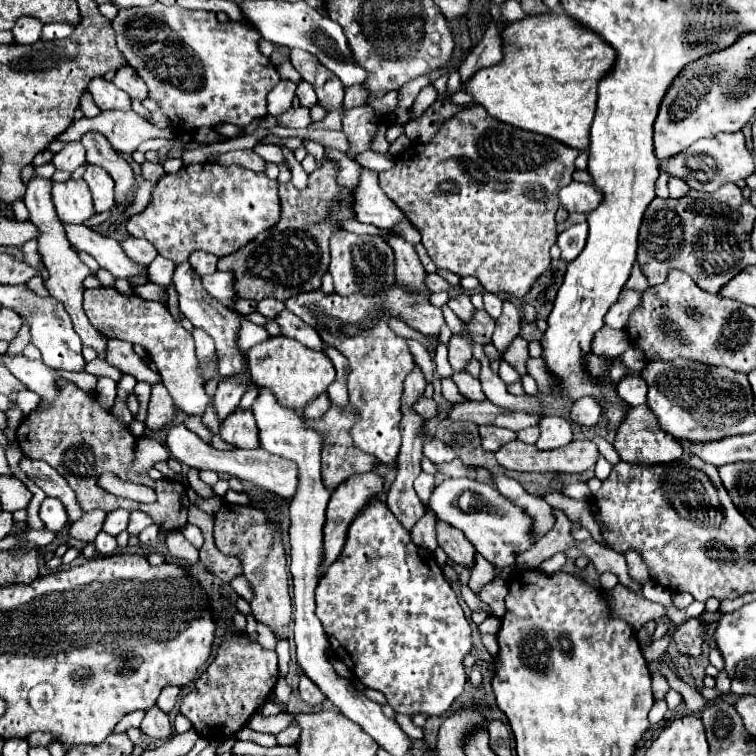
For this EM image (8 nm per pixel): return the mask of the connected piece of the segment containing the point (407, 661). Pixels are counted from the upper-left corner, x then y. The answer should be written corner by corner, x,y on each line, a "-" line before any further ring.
373,499
357,515
355,523
351,523
349,535
347,535
347,541
345,541
345,547
343,547
339,559
333,565
327,567
323,579
319,581
319,585
317,585
317,617
321,619
323,627
327,631
327,637
329,637
329,643
331,643
331,651
335,653
335,657
339,661
343,661
365,687
381,691
387,697
387,703
393,707
395,713
403,713
403,715
409,715
409,717
413,717
417,713
423,713
427,717
431,717
431,715
443,715
453,705
453,701
459,697
459,693
463,691
463,685
465,685
463,657
467,653
471,653
471,647
473,645
471,645
471,629
469,629
469,623
467,623
467,619
463,615
463,609
461,609
461,605
457,601
457,595
451,589
449,581
445,579
441,567
437,565
433,551
427,551
423,547
415,547
415,543
411,541
409,531
395,519
395,515
379,499

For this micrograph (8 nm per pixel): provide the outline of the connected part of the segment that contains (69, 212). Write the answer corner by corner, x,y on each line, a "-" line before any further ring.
69,179
63,183
53,181
51,199
63,223
83,223
95,215
91,191
83,179

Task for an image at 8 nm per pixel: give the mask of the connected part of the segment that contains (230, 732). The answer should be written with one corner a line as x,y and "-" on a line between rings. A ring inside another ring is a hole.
225,635
215,661
193,683
191,693
181,701
181,715
191,721
195,731
205,739
229,739
255,715
271,695
279,679
277,653
263,649
247,635

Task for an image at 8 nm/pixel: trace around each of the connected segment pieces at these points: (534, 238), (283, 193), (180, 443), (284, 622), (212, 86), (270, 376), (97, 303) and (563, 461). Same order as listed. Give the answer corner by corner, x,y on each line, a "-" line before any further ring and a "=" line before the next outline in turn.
471,107
471,109
463,109
459,111
457,115
453,115
449,121
445,121
441,125
441,129
437,131
437,135
427,143
427,145
411,145
397,161
395,161
395,167
385,171
385,173
379,173
379,185
381,189
385,191
385,195
411,219
411,223
417,227
417,231
421,233
421,243
425,245
429,257
433,259
433,263
437,267
443,267
459,277
467,277
467,275
473,275
479,279
479,283
485,287
485,291
489,293
499,293
499,291
505,291
505,293
513,293
515,297
523,297
531,285
535,283
535,279
549,267
551,263
551,257
549,257
549,247
557,241
557,233
555,233
555,211
559,207
559,189
569,185
573,179
573,171
575,171
575,157
579,155
579,151
563,145
563,143
557,143
555,139
549,139
549,137
543,137
543,135
537,135
537,133
531,133
531,131
523,131
523,129
517,129
517,127
511,127
507,123
499,123
497,119
491,119
487,115
487,111
483,111
483,107
=
323,159
321,169
315,169
309,175
309,185
307,189
299,191
293,187
293,183
285,183
279,187
279,197
281,197
281,221
263,231
257,239
235,251
235,255
227,255
227,271
233,273
235,277
235,293
243,299
253,299
261,301
265,297
273,297
279,301
287,301
293,295
313,291
321,287
321,277
329,269
329,237
333,231
337,231
337,221
353,217
353,195
339,189
337,181
337,167
329,161
=
183,425
171,427
167,431
167,449
171,451
171,455
175,459
179,459
181,463
185,463
189,467
227,473
227,475
233,475
233,477
237,477
241,481
255,483
257,487
261,487
265,491
271,491
271,493
277,493
279,497
285,497
285,499
293,499
293,495
295,495
295,489
297,489
297,463
293,463
289,459
283,459
279,455
271,455
271,453
267,453
263,449
217,451
211,445
207,445
205,441
201,441
193,431
189,431
=
225,502
214,516
215,547
225,553
241,559
245,577
253,585
255,597
251,601
251,613
257,623
271,627
273,633
283,631
293,617
293,605
289,597
289,571
287,557
277,533
277,525
269,523
267,515
259,509
249,509
247,505
=
159,1
151,7
121,9
113,19
113,29
119,51
123,51
127,63
147,83
149,97
159,101
161,111
179,133
195,133
201,127
215,127
217,123
247,127
253,119
263,119
267,115
265,97
279,83
279,73
271,59
259,53
257,41
261,35
255,29
235,21
219,23
211,11
191,11
179,5
165,7
=
277,335
275,339
269,339
251,347
251,351
247,351
245,357
247,357
251,381
257,387
271,389
277,401
283,403
285,407
303,409
309,401
325,393
329,383
335,379
333,363
331,359
327,359
327,355
323,355
323,351
311,351
303,347
299,341
283,335
=
99,287
99,289
85,289
83,309
91,325
99,329
99,333
103,333
107,339
139,343
147,349
151,361
157,365
163,385
167,387
167,391
175,401
177,411
185,415
205,415
205,409
211,403
211,399
203,389
205,379
197,367
193,337
181,327
181,323
177,323
171,317
171,313
163,303
143,301
141,297
135,295
123,297
117,293
117,289
=
575,439
573,443
569,443
567,447
559,447
559,449
551,449
551,451
541,451
535,445
527,445
523,441
511,441
507,445
503,445
497,453
495,453
497,461
505,467
505,469
513,469
513,471
535,471
535,473
583,473
589,467
595,467
599,451
595,447
593,441
585,439
579,441

